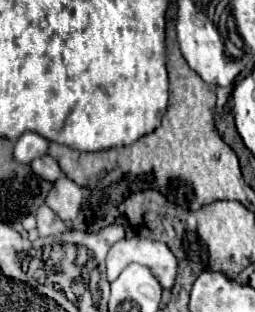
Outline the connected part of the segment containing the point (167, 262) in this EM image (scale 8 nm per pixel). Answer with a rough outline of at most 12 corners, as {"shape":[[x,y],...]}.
{"shape":[[142,236],[112,244],[108,282],[128,264],[144,264],[164,288],[176,278],[176,258]]}

